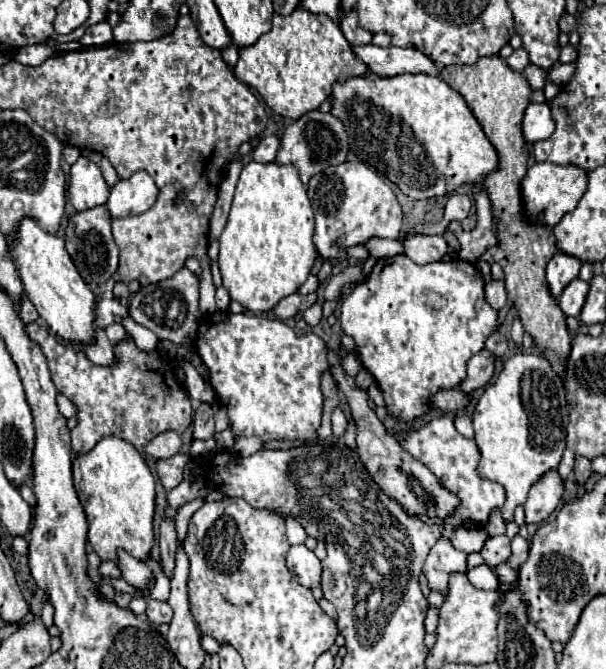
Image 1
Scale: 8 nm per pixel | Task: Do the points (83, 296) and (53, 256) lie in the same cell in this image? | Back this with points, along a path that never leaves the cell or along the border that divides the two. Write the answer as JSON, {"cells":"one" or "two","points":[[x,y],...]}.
{"cells":"one","points":[[83,297],[72,299]]}

